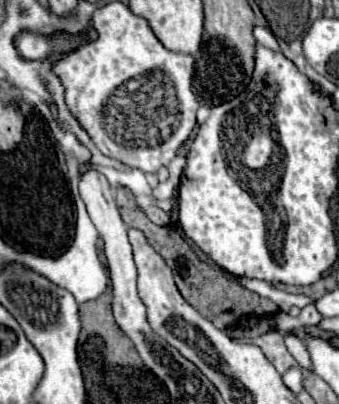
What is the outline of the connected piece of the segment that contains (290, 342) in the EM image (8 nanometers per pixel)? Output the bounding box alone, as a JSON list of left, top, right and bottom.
[284,336,312,372]

